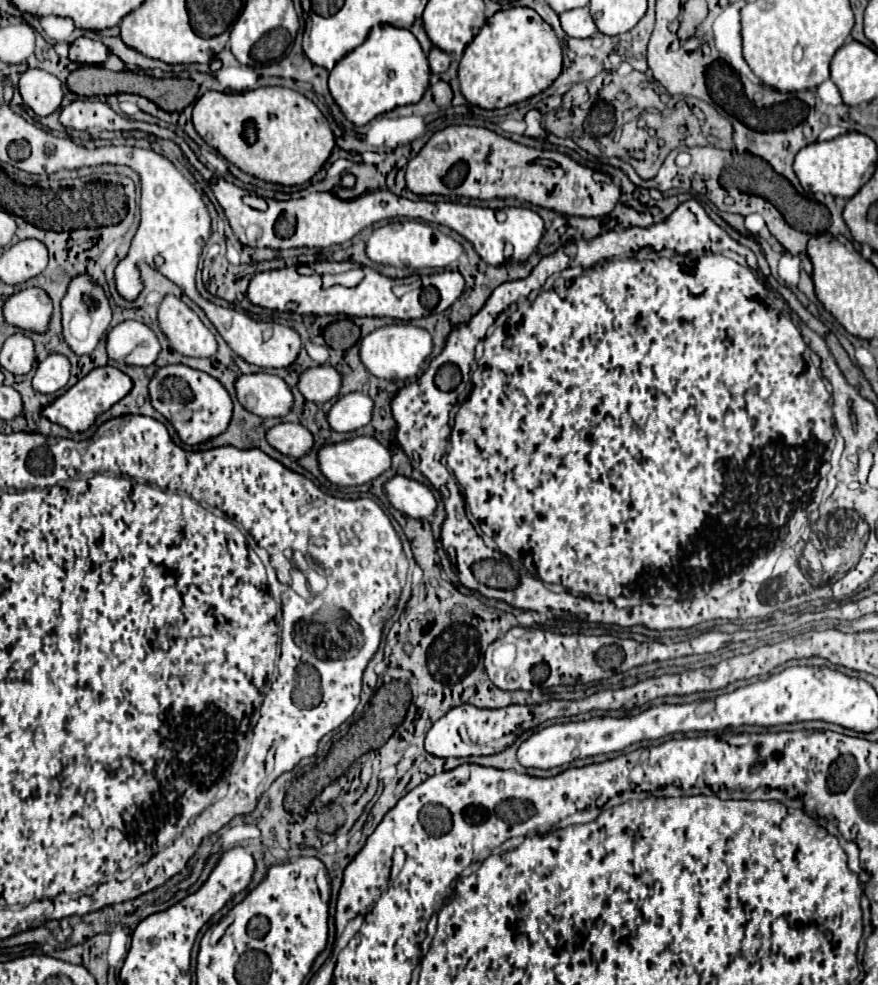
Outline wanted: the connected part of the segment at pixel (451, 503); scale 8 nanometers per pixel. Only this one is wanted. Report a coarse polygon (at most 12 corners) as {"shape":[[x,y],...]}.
{"shape":[[450,492],[444,502],[446,520],[440,540],[454,556],[460,584],[488,598],[470,564],[492,556],[474,534],[464,500]]}

